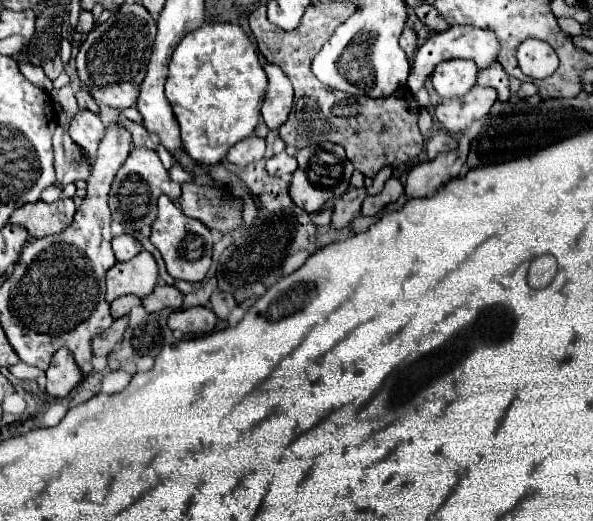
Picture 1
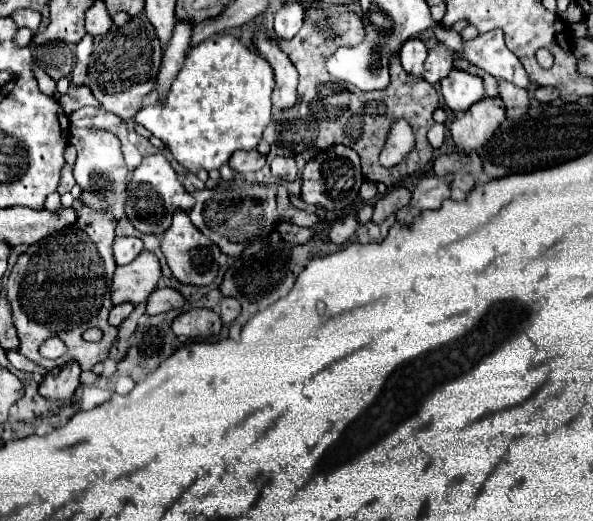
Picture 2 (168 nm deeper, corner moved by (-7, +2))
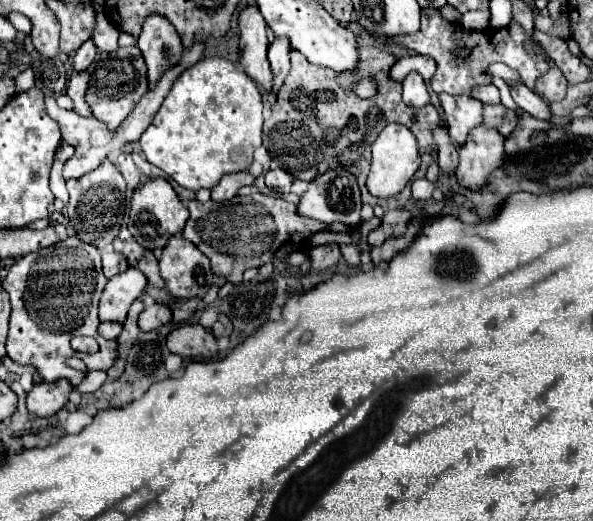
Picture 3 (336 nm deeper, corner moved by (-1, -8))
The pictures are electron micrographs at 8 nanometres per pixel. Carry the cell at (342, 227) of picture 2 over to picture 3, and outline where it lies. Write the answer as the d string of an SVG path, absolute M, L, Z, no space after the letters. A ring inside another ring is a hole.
M321 244L309 250L309 260L311 260L311 270L313 272L325 272L333 268L341 258L339 246L337 244Z

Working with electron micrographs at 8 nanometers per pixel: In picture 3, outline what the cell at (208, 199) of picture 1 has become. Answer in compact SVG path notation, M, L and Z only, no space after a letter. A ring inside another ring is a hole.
M253 192L253 194L247 196L247 216L239 214L237 206L231 206L229 202L225 202L225 204L201 204L197 200L191 200L191 202L187 202L187 208L191 212L191 218L187 220L187 224L183 228L183 238L193 242L209 258L213 274L223 276L227 282L241 282L243 272L247 268L253 268L253 266L259 268L267 262L271 262L275 266L275 270L285 272L289 254L293 254L295 250L307 250L309 238L313 234L331 230L331 226L325 224L325 222L317 222L317 220L311 220L311 218L305 218L305 216L301 216L301 220L299 220L297 204L291 204L291 202L273 198L273 196L265 196L265 194L259 194L259 192Z

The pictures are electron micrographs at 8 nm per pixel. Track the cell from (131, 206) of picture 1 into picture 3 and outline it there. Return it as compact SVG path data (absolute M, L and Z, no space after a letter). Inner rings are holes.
M155 178L147 184L143 184L139 190L135 190L131 200L131 212L129 212L129 232L131 236L145 248L157 250L167 244L167 240L175 234L179 234L189 220L189 210L183 206L171 184L163 178Z

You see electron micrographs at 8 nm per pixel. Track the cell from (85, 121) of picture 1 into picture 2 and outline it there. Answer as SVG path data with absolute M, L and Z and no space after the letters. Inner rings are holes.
M75 128L71 132L69 142L77 148L77 162L73 166L73 176L77 184L83 188L81 194L83 204L95 208L103 208L103 206L111 208L117 196L125 192L125 184L127 184L127 168L123 162L119 138L113 132L101 128Z

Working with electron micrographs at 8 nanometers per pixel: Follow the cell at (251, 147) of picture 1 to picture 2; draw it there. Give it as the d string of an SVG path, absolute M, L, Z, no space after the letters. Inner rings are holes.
M239 150L239 152L235 152L235 154L231 156L229 166L231 166L233 170L241 172L241 174L257 172L259 168L265 166L265 158L267 158L267 156L265 156L265 154L259 154L257 150L249 150L249 152Z

